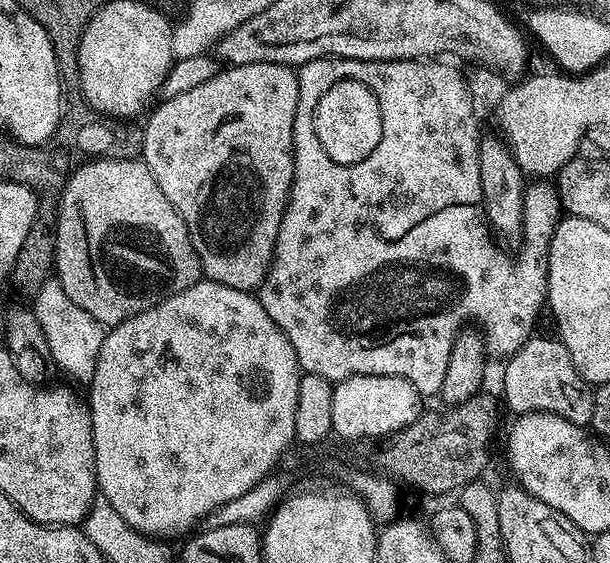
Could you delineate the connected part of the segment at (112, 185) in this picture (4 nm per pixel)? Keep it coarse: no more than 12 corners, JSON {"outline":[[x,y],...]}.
{"outline":[[141,158],[61,184],[56,278],[109,329],[203,278]]}

